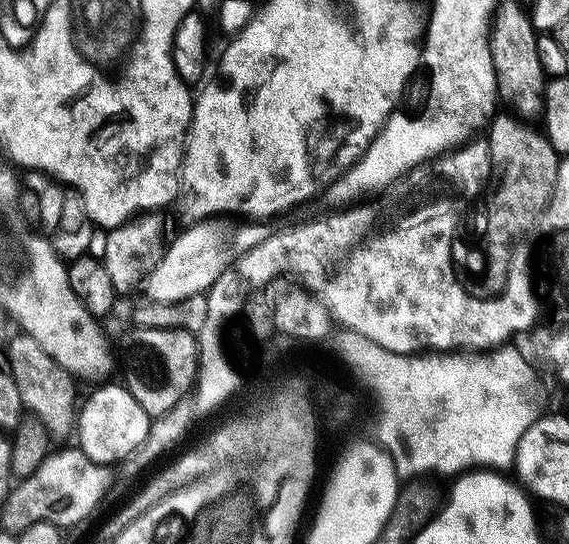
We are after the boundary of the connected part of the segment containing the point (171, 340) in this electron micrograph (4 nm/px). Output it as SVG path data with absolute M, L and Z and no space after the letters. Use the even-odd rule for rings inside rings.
M144 328L130 329L129 339L125 342L125 379L124 385L131 392L131 396L135 396L135 400L139 400L139 408L143 408L143 412L147 412L150 416L166 413L177 402L182 401L186 397L185 393L189 389L193 390L197 380L197 339L188 330L164 330L163 328L151 328L150 330Z

